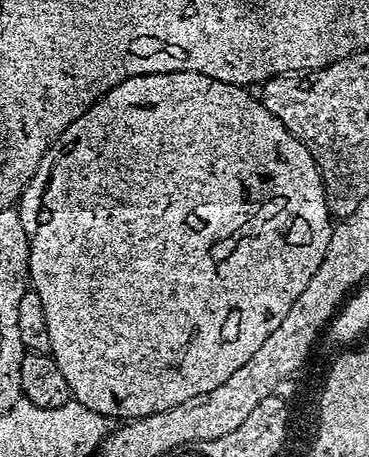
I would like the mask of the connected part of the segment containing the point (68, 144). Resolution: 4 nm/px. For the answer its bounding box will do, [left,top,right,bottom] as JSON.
[19,71,334,420]

